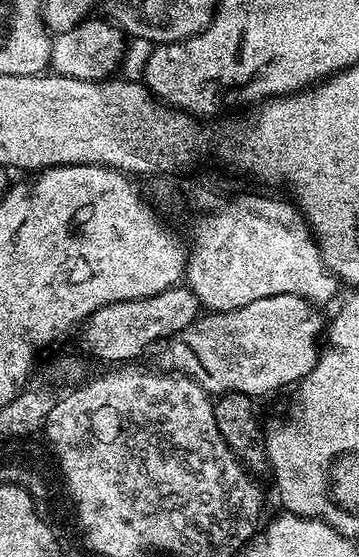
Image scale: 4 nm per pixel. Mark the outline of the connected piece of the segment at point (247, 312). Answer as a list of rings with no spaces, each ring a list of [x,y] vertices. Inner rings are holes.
[[[270,295],[270,299],[258,299],[254,303],[246,303],[246,307],[238,307],[234,311],[226,311],[225,313],[205,312],[197,318],[197,321],[190,327],[186,327],[186,331],[182,331],[178,335],[174,335],[159,350],[160,361],[165,370],[171,371],[179,376],[188,377],[194,383],[198,383],[198,387],[202,387],[209,395],[221,395],[230,392],[241,392],[253,399],[264,397],[267,393],[272,393],[275,389],[280,389],[283,385],[289,387],[295,386],[306,375],[310,375],[310,371],[314,371],[316,361],[320,358],[320,350],[322,348],[322,338],[326,333],[326,317],[323,317],[321,310],[317,306],[311,305],[306,299],[302,299],[298,295]]]

